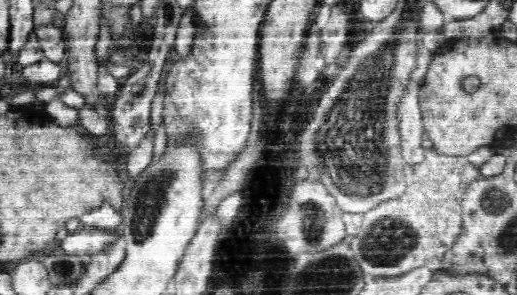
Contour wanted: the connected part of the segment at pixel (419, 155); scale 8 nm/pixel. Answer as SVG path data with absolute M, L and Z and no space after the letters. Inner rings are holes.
M422 45L422 47L418 47L418 51L414 55L413 67L408 71L408 77L405 78L404 83L401 84L400 97L396 101L396 129L400 134L399 149L403 155L403 160L408 165L420 163L424 159L425 149L422 147L422 140L425 127L423 126L423 110L419 104L419 93L420 88L423 87L424 80L426 80L429 67L430 49L426 49Z

